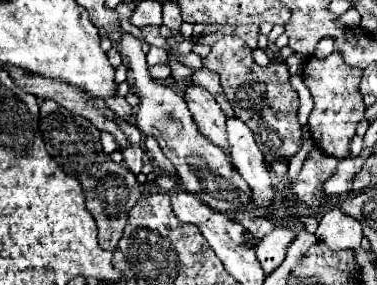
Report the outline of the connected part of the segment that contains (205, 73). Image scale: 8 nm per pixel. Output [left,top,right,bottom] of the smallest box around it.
[193,68,235,118]

